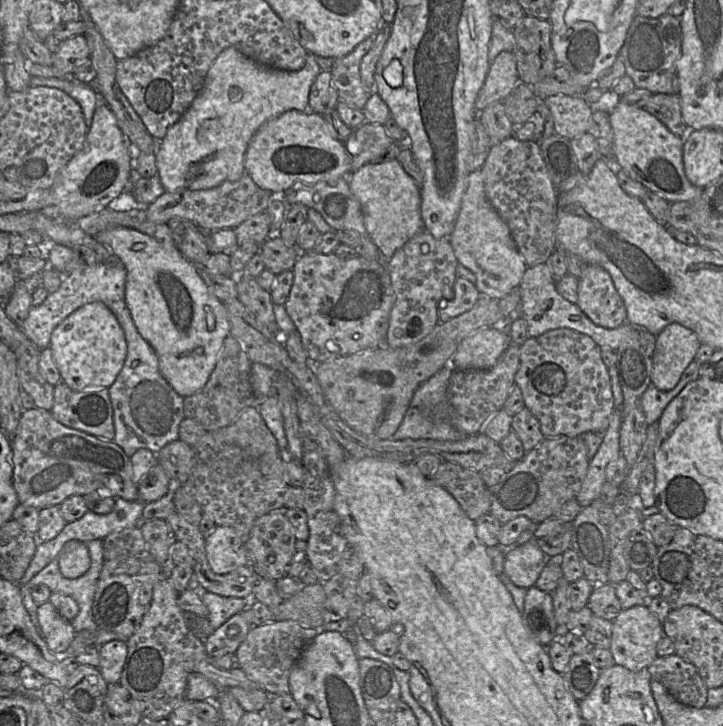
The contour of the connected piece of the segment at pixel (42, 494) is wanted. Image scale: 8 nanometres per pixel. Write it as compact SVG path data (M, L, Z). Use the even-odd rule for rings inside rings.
M23 410L13 436L9 438L12 482L18 502L41 510L59 506L73 495L98 491L127 501L139 500L138 485L132 480L130 458L114 441L104 441L57 422L50 411Z

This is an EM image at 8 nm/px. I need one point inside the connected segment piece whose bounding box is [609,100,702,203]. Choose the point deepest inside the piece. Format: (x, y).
(649, 153)

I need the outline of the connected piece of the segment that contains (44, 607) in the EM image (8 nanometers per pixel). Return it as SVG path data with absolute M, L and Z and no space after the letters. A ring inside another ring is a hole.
M50 602L38 606L37 616L47 648L59 656L74 638L75 630L71 622L62 617Z

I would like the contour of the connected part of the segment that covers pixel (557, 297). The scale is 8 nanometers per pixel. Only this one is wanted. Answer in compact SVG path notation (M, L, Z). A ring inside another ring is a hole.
M549 263L528 267L520 282L519 292L521 296L520 312L526 320L529 338L538 337L550 330L568 328L591 337L601 349L615 351L625 335L632 330L632 327L635 327L628 322L614 329L594 324L576 303L569 302L558 293L556 290L556 278Z

